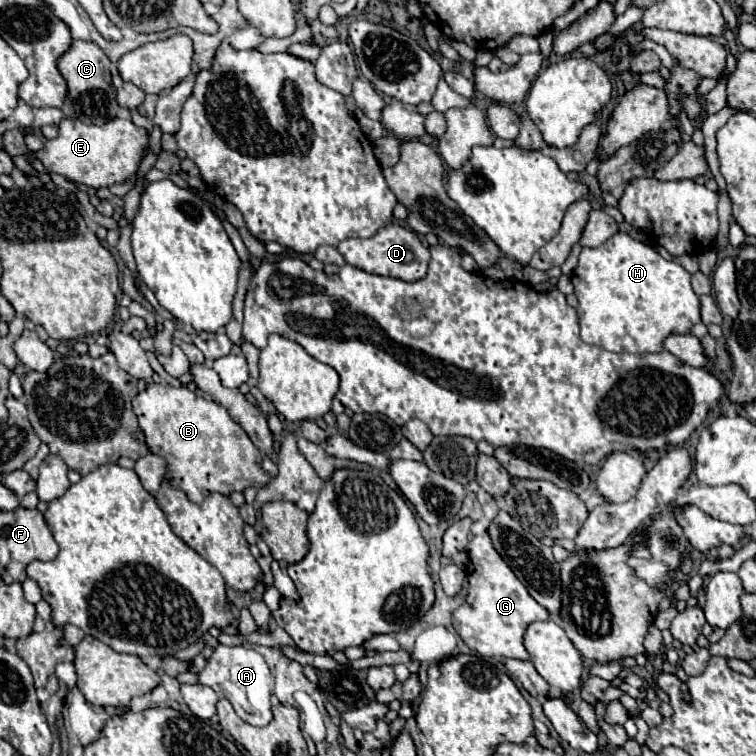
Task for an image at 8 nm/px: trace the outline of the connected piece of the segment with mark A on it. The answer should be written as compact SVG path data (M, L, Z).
M216 646L206 668L198 674L198 682L212 688L220 698L230 700L236 714L244 722L252 726L266 726L272 720L272 674L264 658L256 654L256 650L246 646Z

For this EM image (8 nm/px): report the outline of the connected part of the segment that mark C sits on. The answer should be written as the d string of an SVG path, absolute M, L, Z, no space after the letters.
M74 40L70 48L64 52L64 56L58 58L58 70L68 84L68 98L62 106L64 116L88 124L104 124L118 116L116 88L112 86L110 76L110 60L94 42Z

